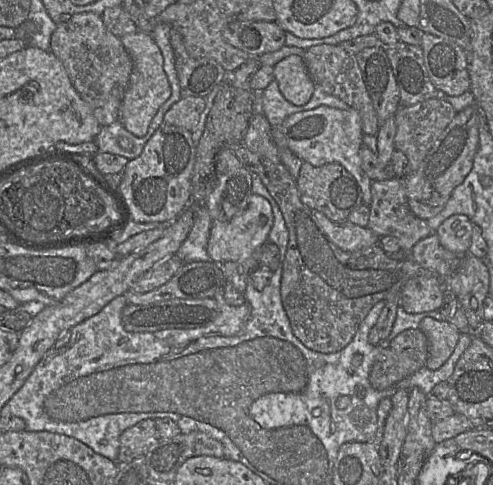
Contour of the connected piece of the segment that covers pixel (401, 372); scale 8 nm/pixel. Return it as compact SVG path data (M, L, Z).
M407 329L392 340L382 341L381 351L376 356L369 373L369 382L376 390L384 390L394 386L401 380L426 367L428 358L428 339L419 329Z

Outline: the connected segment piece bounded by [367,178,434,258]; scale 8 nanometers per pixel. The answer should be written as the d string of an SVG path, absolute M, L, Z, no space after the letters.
M404 178L373 181L371 195L372 201L369 205L370 217L367 227L380 238L384 236L396 237L401 250L405 252L407 258L410 258L412 247L434 231L429 227L426 220L418 218L410 210Z

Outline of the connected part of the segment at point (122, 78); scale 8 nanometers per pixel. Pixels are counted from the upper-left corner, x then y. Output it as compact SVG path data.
M82 12L60 22L51 36L50 51L62 62L74 88L91 107L98 123L104 127L118 120L133 60L121 39L105 27L102 15Z

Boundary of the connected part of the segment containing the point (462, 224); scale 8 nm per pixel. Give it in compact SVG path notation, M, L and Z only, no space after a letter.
M455 214L444 220L436 230L440 244L459 255L469 254L472 221L464 214Z

